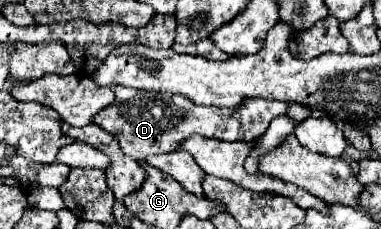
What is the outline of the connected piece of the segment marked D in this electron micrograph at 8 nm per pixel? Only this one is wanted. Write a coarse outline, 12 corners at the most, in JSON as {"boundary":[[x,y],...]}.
{"boundary":[[115,87],[93,121],[141,163],[195,133],[257,141],[287,103],[237,109]]}

